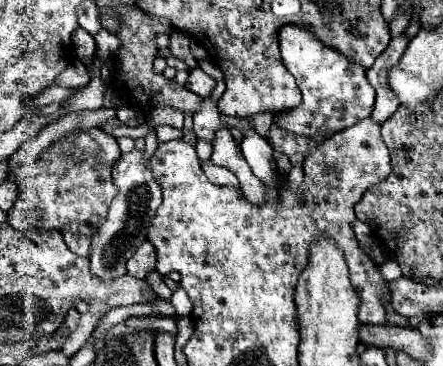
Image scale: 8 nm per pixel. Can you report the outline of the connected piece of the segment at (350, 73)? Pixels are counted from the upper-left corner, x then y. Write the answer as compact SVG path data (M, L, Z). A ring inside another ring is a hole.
M293 25L283 27L279 35L279 43L281 43L283 63L289 69L289 73L295 77L297 87L303 93L301 105L285 113L279 113L275 117L275 123L281 129L307 137L315 135L317 131L337 133L371 115L375 105L375 89L367 81L363 67L349 63L343 55L329 49L311 31L301 27L293 27Z

